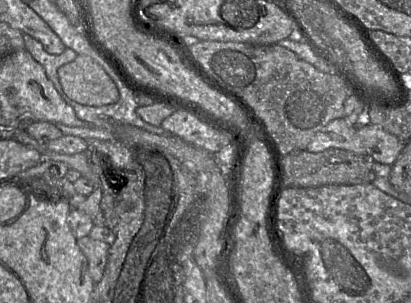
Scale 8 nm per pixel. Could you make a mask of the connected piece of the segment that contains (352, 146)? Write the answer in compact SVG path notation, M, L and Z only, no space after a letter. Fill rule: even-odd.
M343 117L330 121L317 132L307 146L307 151L318 153L328 148L348 150L356 154L366 154L358 128Z

